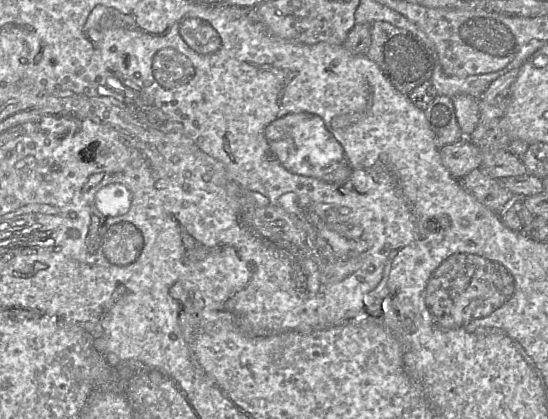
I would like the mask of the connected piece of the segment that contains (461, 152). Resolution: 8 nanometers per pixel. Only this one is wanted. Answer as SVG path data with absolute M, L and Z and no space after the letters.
M466 137L440 148L440 155L444 166L458 180L482 163L480 149Z

